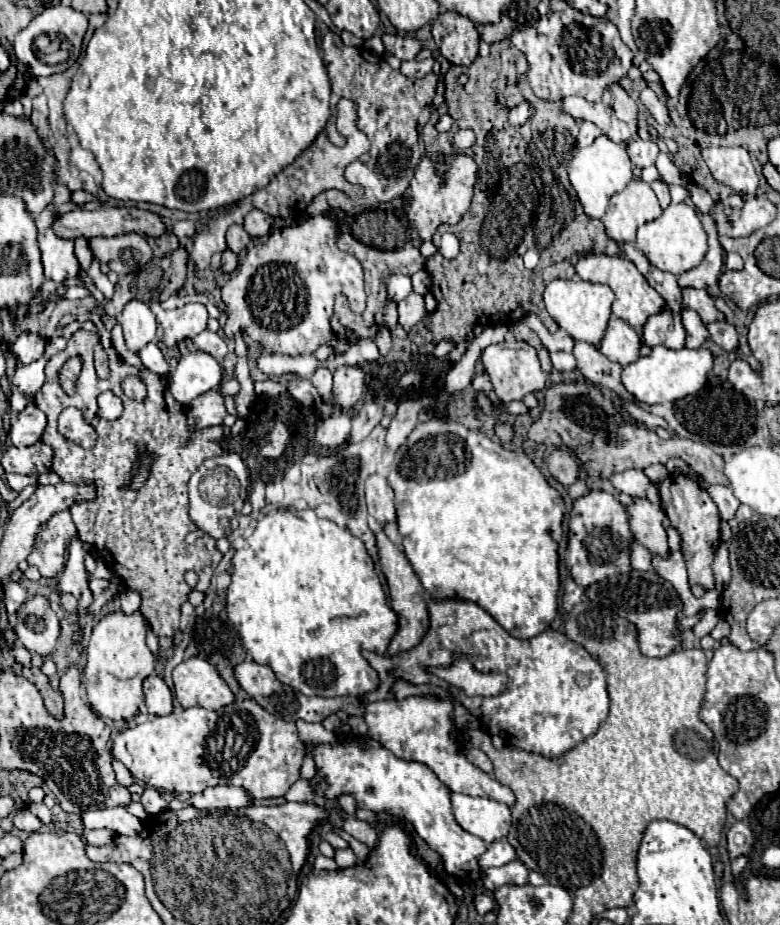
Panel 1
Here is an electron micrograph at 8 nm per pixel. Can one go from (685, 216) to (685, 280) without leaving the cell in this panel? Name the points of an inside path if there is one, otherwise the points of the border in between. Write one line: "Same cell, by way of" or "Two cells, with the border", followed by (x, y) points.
Two cells, with the border (677, 276), (697, 267), (708, 252), (708, 234), (703, 224), (702, 215)

